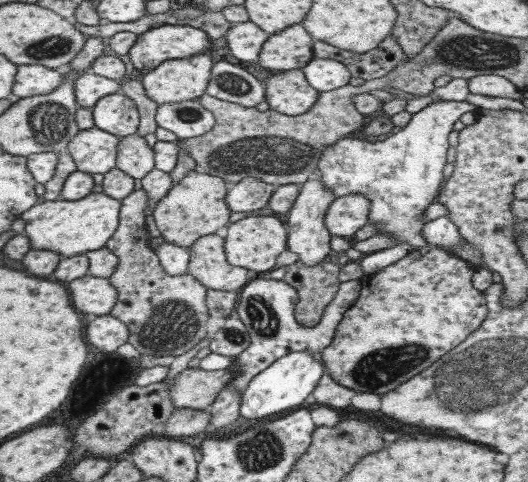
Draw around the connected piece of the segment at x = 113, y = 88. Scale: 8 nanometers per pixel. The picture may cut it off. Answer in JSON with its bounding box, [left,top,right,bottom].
[73,70,119,108]

